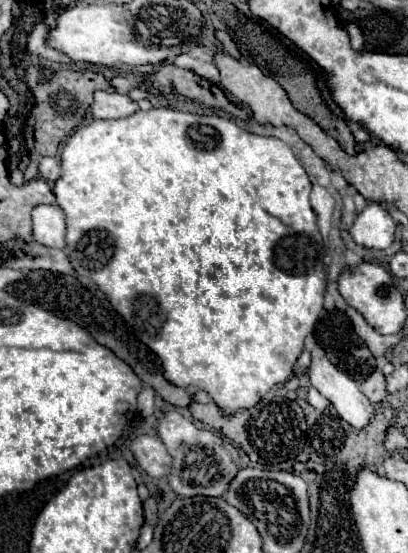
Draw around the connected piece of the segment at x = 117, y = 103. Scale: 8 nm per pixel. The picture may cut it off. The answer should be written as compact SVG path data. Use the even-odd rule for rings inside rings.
M96 91L92 113L96 119L120 119L128 117L138 109L138 103L132 101L128 95L120 93L108 93L108 91Z

